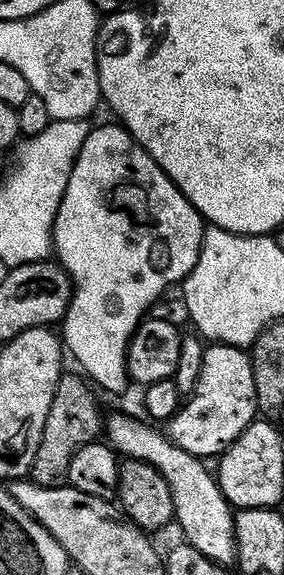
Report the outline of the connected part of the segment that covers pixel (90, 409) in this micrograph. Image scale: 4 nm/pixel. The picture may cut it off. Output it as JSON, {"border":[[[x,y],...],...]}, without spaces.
{"border":[[[61,374],[54,389],[54,401],[50,401],[50,413],[46,413],[46,425],[42,429],[42,441],[38,441],[38,453],[34,453],[30,478],[33,483],[43,487],[61,486],[68,478],[72,454],[84,443],[93,442],[99,436],[96,434],[102,431],[102,415],[100,419],[100,407],[96,404],[97,392],[83,374],[75,374]]]}

